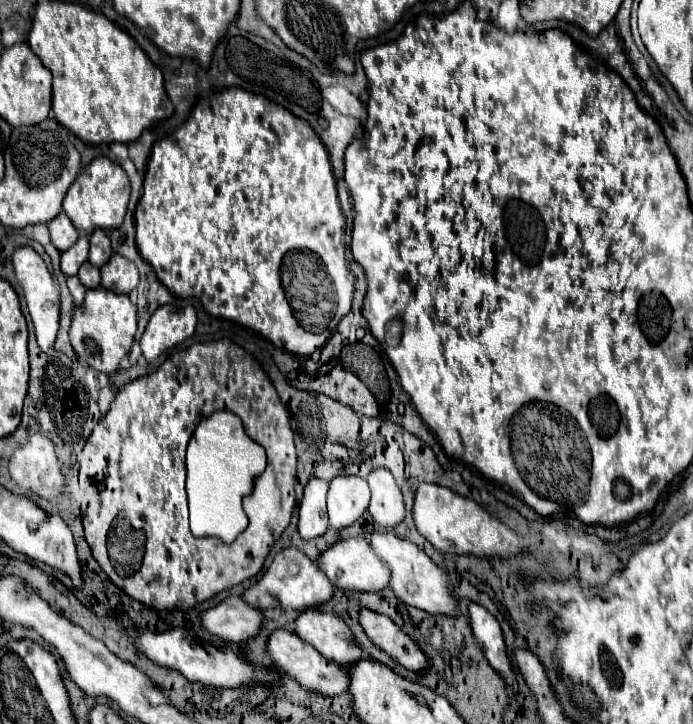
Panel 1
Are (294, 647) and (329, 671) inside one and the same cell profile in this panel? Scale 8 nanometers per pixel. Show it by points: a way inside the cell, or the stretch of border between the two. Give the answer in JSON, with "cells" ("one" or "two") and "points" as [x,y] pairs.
{"cells":"one","points":[[328,671]]}

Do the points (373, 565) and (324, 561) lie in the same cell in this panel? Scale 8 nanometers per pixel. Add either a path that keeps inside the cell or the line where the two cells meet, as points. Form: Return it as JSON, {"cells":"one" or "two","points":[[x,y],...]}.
{"cells":"one","points":[[349,559]]}

